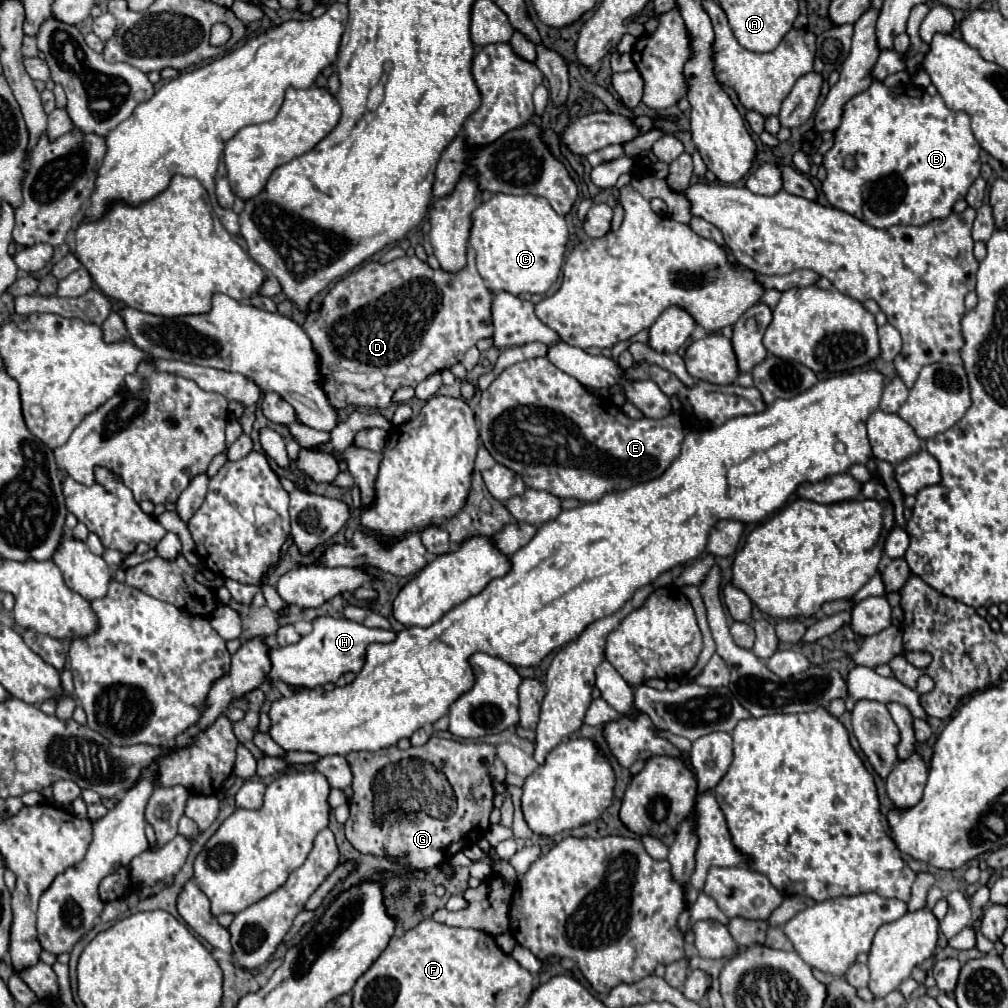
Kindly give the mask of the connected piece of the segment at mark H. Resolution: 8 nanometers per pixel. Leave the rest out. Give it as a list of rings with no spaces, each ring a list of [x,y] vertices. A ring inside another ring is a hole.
[[[320,616],[312,620],[312,632],[302,636],[298,644],[268,648],[268,658],[272,662],[268,680],[282,680],[288,686],[302,686],[302,688],[316,688],[324,686],[326,682],[336,682],[344,672],[358,672],[362,668],[368,644],[392,642],[394,638],[396,634],[392,630],[366,628],[346,618]]]

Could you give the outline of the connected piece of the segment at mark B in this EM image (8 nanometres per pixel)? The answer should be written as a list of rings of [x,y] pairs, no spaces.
[[[872,82],[872,86],[864,92],[864,94],[858,94],[856,98],[852,98],[846,106],[844,106],[844,118],[842,118],[842,124],[840,128],[836,130],[836,142],[834,146],[824,154],[824,168],[828,172],[826,180],[822,182],[822,190],[824,190],[824,196],[828,198],[828,202],[838,208],[838,210],[844,210],[860,220],[864,220],[866,224],[874,226],[874,228],[890,228],[894,224],[910,224],[910,226],[924,226],[932,220],[938,220],[938,218],[946,218],[950,212],[952,212],[952,206],[956,200],[964,198],[970,184],[980,176],[980,144],[976,142],[972,130],[970,130],[970,118],[968,114],[964,112],[954,112],[954,110],[948,110],[944,100],[936,94],[936,96],[930,96],[926,94],[922,88],[908,88],[904,86],[904,90],[898,90],[898,88],[886,88],[882,82]]]

